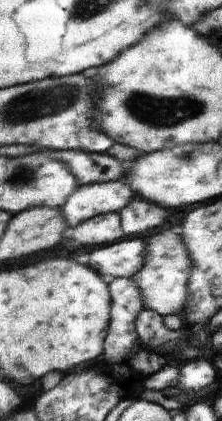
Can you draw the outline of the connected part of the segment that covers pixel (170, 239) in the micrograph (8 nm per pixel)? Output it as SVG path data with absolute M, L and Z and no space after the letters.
M165 231L160 235L146 237L150 243L154 243L154 251L150 251L150 263L146 263L146 271L142 275L134 275L132 279L138 284L142 292L142 299L148 309L156 311L158 315L180 315L184 314L184 305L188 301L188 279L190 279L190 253L182 241L180 235Z

